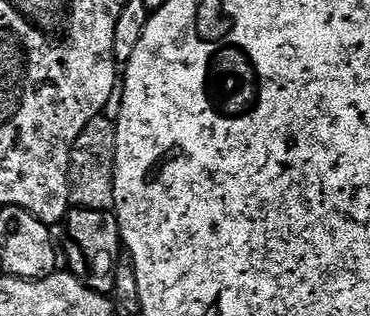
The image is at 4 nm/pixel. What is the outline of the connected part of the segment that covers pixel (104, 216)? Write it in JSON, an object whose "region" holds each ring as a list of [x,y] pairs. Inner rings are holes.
{"region":[[[72,207],[61,221],[63,228],[63,248],[61,244],[61,256],[67,259],[66,267],[80,280],[89,290],[111,294],[115,291],[115,268],[121,259],[121,241],[119,238],[119,224],[115,221],[111,212],[98,212],[97,210],[85,210],[84,208]]]}

